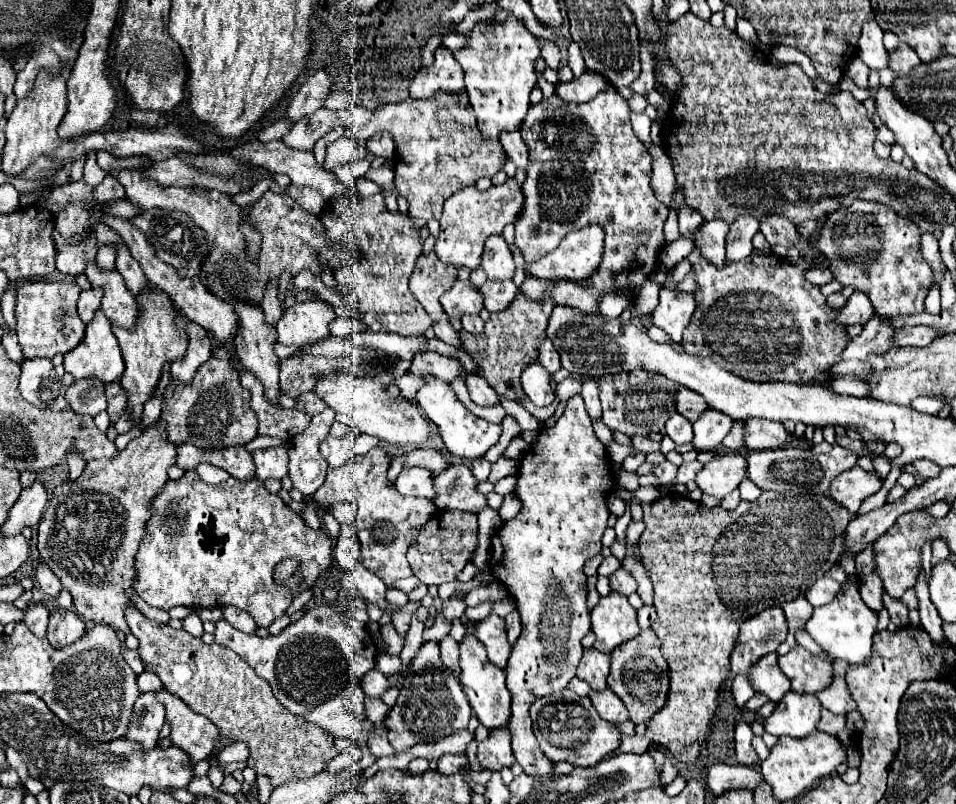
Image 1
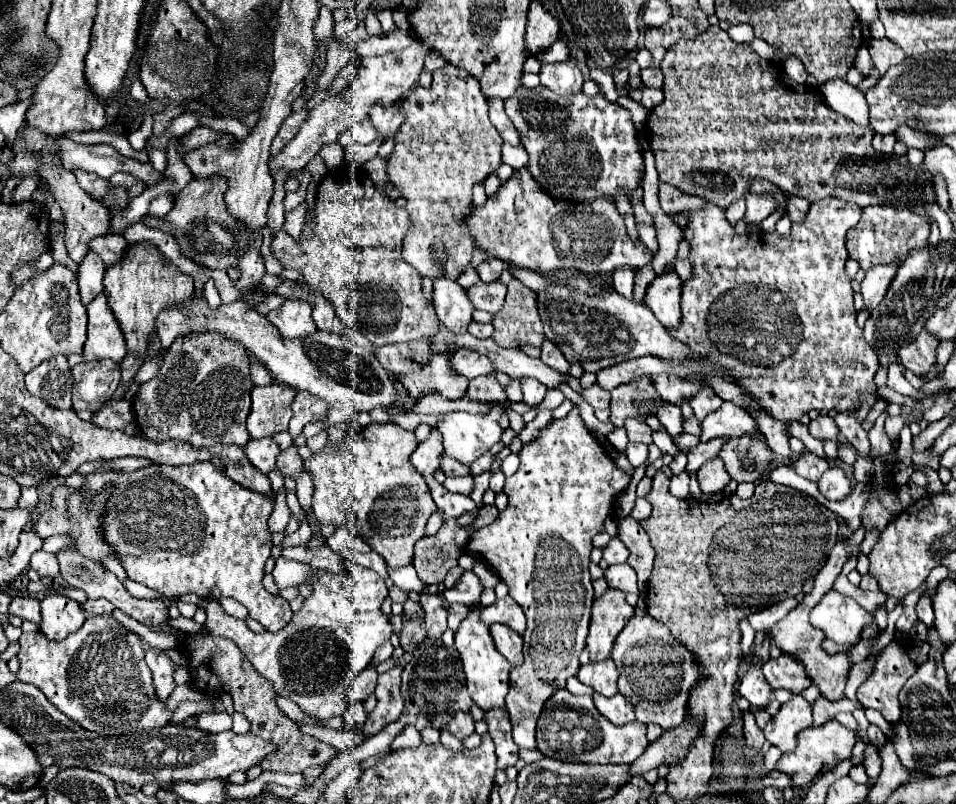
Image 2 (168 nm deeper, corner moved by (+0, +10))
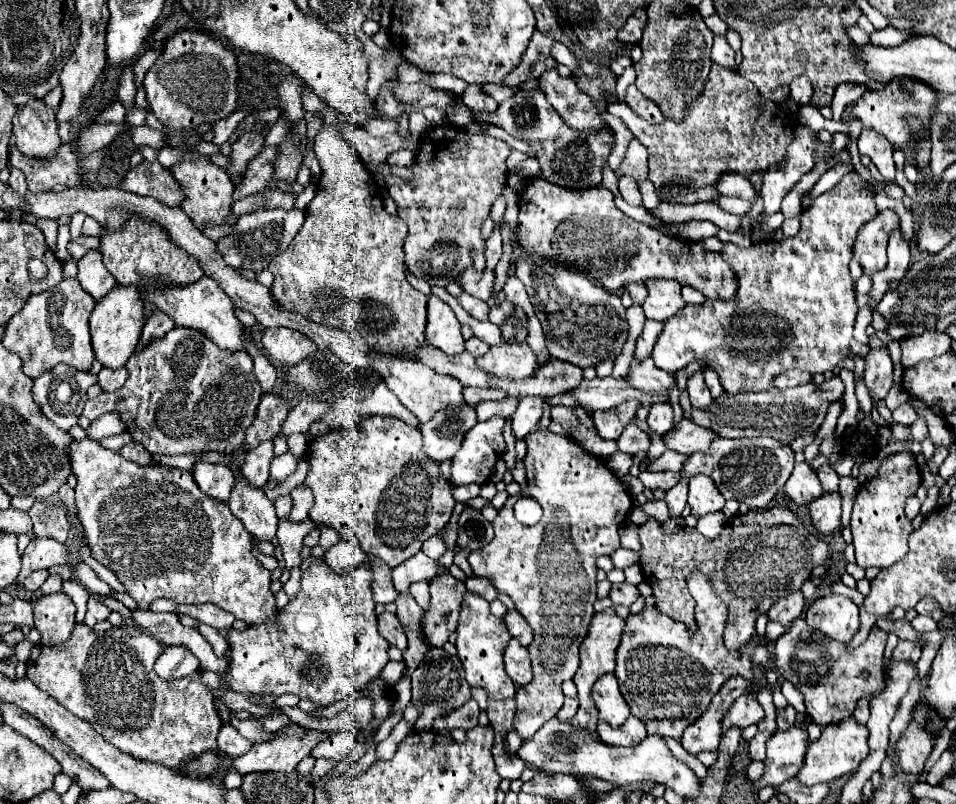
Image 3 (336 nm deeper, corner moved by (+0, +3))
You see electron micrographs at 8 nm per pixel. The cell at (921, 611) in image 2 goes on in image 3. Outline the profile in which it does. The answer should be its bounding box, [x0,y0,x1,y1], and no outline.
[913,616,937,632]

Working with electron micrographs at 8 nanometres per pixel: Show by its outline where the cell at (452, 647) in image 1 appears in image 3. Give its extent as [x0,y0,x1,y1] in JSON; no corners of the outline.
[409,582,429,608]

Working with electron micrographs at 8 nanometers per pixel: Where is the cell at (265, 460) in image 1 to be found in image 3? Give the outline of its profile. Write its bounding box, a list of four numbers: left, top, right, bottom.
[241,440,273,486]

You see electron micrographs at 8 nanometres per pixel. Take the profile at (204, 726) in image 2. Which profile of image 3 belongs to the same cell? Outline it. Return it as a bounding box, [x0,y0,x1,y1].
[217,724,253,756]

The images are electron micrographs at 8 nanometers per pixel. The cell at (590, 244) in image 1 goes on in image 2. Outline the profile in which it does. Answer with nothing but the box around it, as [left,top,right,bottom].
[463,167,649,273]

